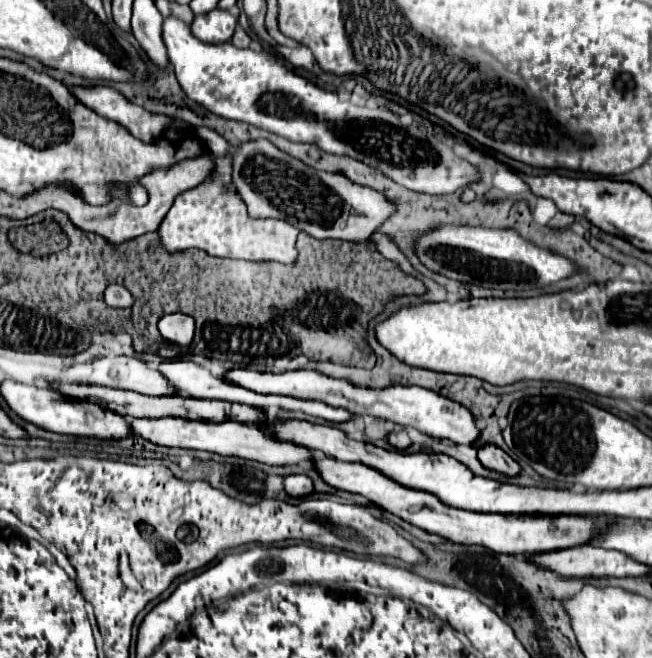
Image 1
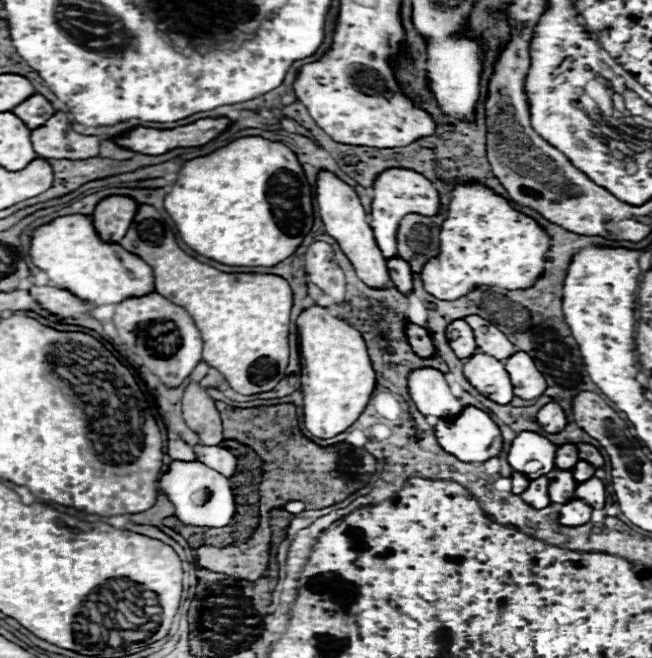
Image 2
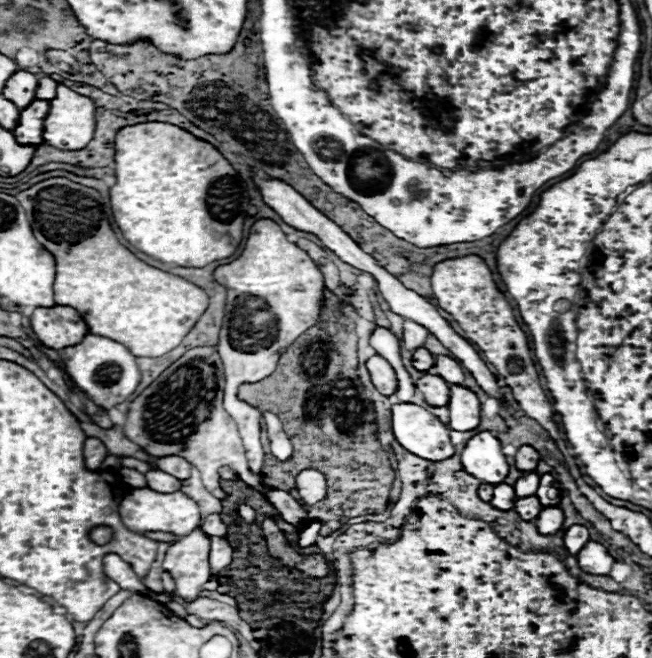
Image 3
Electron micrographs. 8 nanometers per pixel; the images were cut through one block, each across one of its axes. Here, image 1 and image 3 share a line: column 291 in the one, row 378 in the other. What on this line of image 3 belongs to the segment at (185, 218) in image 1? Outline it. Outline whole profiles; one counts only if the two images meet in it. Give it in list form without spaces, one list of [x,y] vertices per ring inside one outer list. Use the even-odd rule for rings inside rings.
[[[264,218],[252,224],[240,258],[218,266],[214,280],[226,288],[226,318],[222,320],[218,344],[214,346],[224,364],[224,408],[238,424],[250,468],[260,472],[264,464],[264,448],[260,442],[262,412],[238,400],[238,386],[270,376],[280,354],[320,320],[324,278],[310,256],[294,242],[288,242],[276,222]]]

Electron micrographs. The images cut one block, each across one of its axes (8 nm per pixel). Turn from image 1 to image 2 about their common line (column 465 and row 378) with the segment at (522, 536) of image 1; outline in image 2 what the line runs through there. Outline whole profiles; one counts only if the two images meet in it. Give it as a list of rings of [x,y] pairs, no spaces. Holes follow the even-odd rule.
[[[514,352],[514,356],[504,362],[504,368],[514,386],[514,396],[534,400],[546,390],[544,376],[538,372],[534,360],[526,352]]]

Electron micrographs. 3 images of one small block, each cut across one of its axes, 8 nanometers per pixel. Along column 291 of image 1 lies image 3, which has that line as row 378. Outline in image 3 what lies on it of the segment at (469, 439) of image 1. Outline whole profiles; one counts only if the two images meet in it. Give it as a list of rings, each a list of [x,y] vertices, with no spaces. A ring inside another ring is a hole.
[[[372,356],[372,358],[368,358],[366,368],[368,368],[370,378],[372,378],[372,382],[380,394],[390,396],[396,392],[398,382],[396,382],[394,370],[390,368],[390,364],[386,360],[382,360],[380,356]]]

